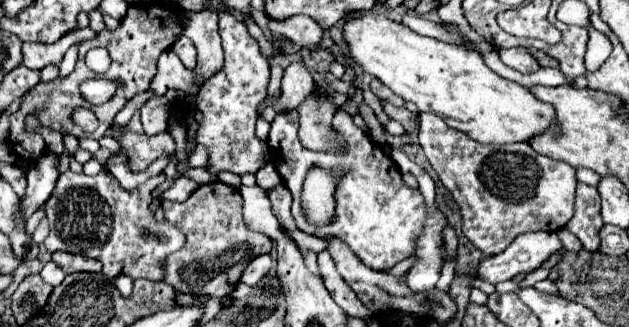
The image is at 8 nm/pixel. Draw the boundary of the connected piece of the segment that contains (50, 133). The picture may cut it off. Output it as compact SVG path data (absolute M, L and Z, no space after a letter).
M43 126L41 129L41 134L49 149L57 154L61 154L64 151L63 139L60 133L47 126Z

